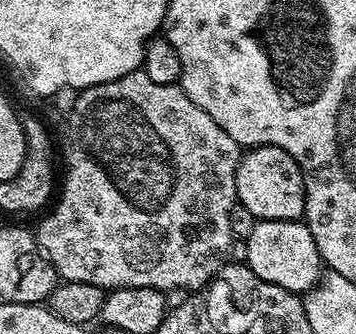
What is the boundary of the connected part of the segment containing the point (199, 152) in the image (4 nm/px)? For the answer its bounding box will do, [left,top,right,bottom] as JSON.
[35,72,242,292]

